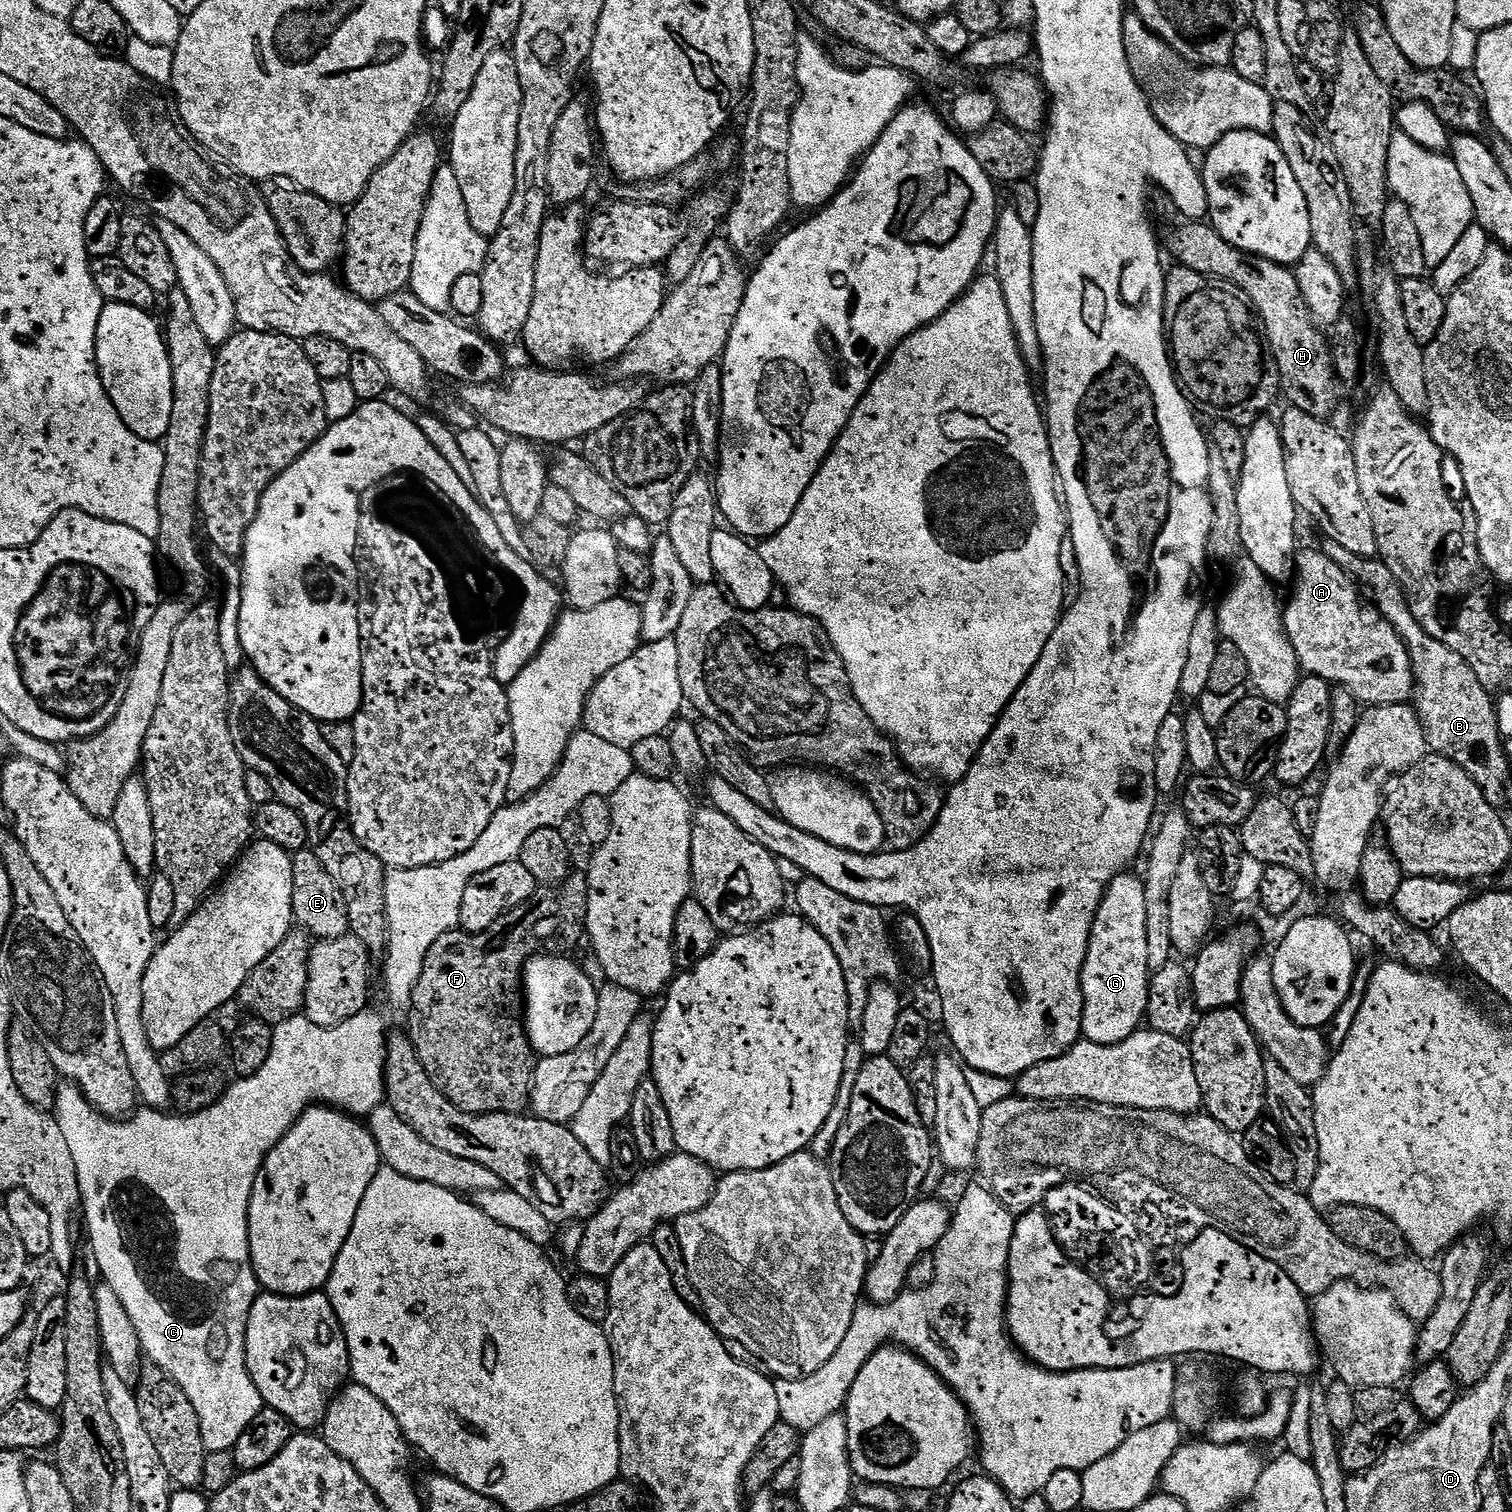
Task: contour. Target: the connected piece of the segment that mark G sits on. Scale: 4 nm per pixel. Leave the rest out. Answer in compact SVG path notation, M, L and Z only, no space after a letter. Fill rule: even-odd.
M1121 874L1107 881L1108 889L1103 889L1100 903L1092 917L1090 942L1086 950L1086 962L1080 971L1082 982L1082 1036L1083 1039L1114 1046L1126 1042L1134 1033L1141 1031L1148 1014L1148 986L1150 973L1146 958L1146 890L1139 875Z

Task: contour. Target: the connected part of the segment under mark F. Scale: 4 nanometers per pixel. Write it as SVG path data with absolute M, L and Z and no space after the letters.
M573 871L571 875L565 877L563 883L555 886L537 887L535 894L522 906L510 910L494 926L490 926L481 932L466 932L463 930L453 930L442 934L434 946L430 946L430 954L426 954L426 962L422 966L422 978L418 978L418 986L414 986L412 1003L407 1009L408 1028L407 1035L412 1037L412 1045L434 1086L446 1097L458 1110L469 1112L470 1114L494 1114L495 1112L523 1113L529 1107L532 1095L532 1074L534 1071L534 1053L532 1044L528 1041L528 1031L524 1028L524 993L522 991L522 981L524 978L524 965L537 955L539 944L545 944L547 951L552 954L568 954L571 948L579 940L583 941L586 936L586 925L588 923L588 878L583 871Z

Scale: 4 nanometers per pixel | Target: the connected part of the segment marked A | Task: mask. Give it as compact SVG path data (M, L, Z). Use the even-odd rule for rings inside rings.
M1308 548L1299 553L1296 558L1296 570L1294 573L1294 585L1296 589L1292 592L1292 597L1286 600L1282 608L1284 618L1284 632L1288 635L1290 646L1294 646L1294 654L1298 658L1301 669L1309 676L1317 676L1328 681L1333 686L1344 688L1352 697L1364 706L1375 706L1377 704L1407 704L1414 696L1414 677L1412 675L1412 663L1410 662L1410 654L1406 650L1406 646L1402 642L1402 638L1398 634L1398 630L1394 630L1394 626L1390 626L1390 622L1386 622L1383 616L1376 611L1375 607L1369 606L1362 599L1362 592L1354 583L1351 576L1344 572L1332 559L1323 552L1312 548Z

